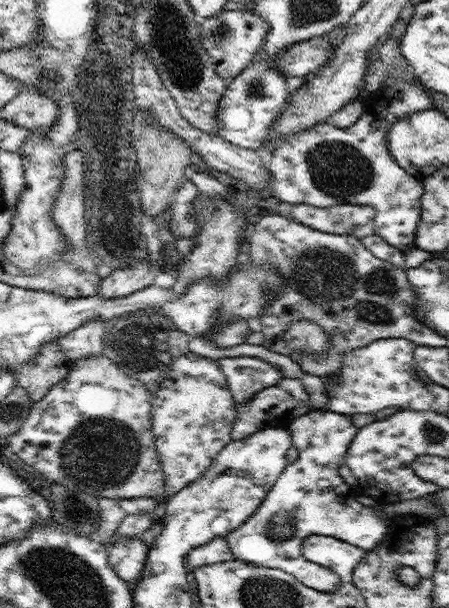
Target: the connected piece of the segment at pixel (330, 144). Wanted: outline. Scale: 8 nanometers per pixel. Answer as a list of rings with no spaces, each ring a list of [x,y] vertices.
[[[402,81],[396,86],[374,91],[364,104],[364,114],[350,128],[336,128],[330,121],[324,121],[312,130],[305,129],[302,134],[284,137],[268,160],[271,170],[269,192],[287,207],[309,204],[328,208],[346,203],[373,206],[377,212],[374,219],[376,235],[401,251],[416,248],[414,235],[421,217],[424,185],[394,162],[386,135],[398,119],[433,109],[430,96],[421,86]]]

